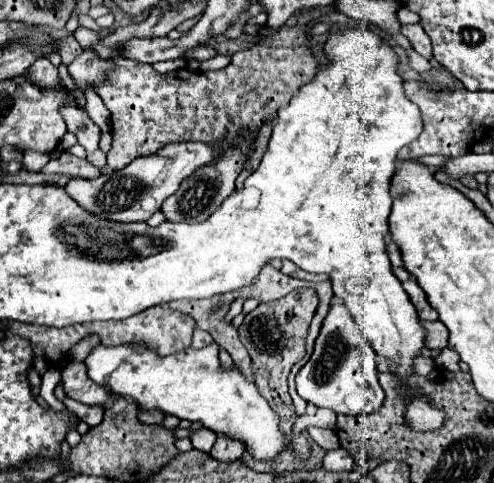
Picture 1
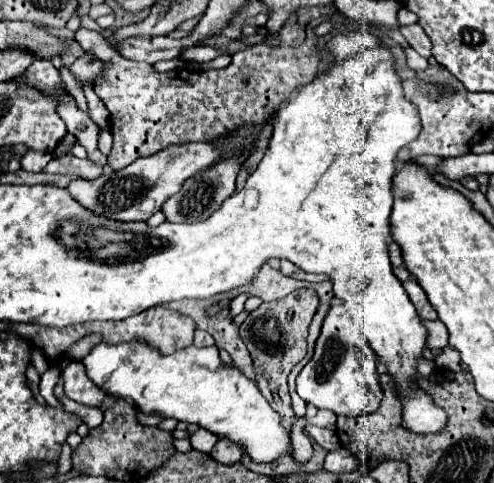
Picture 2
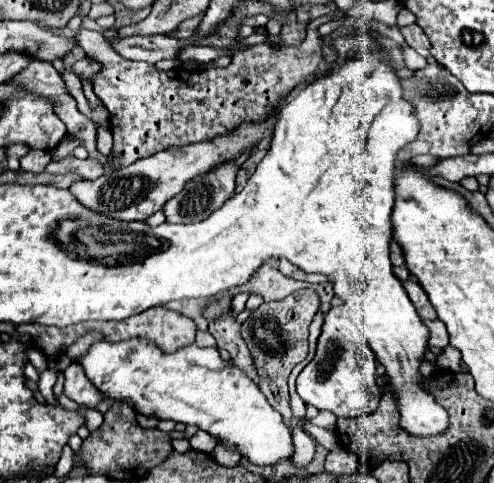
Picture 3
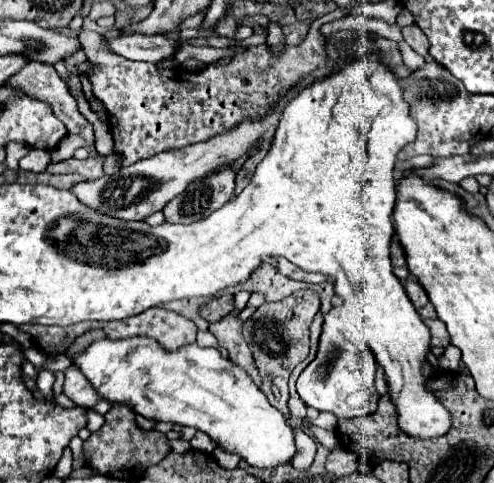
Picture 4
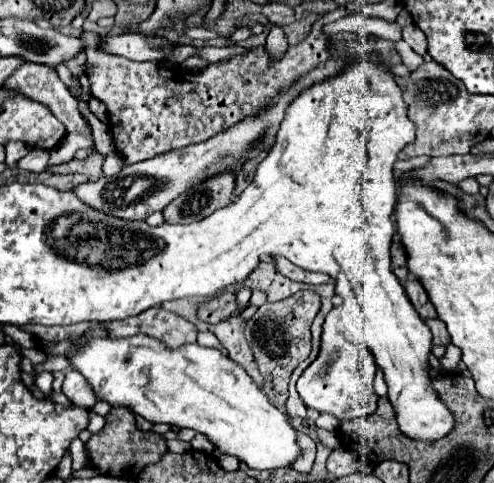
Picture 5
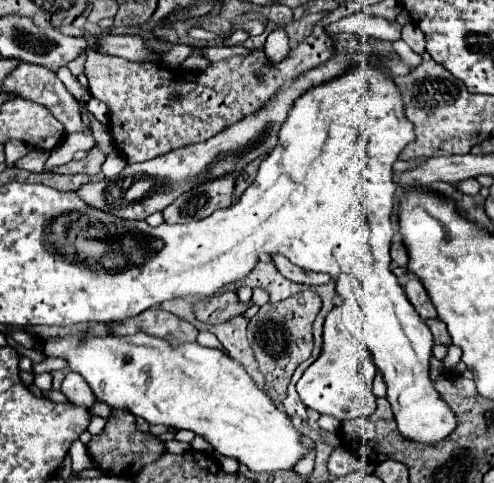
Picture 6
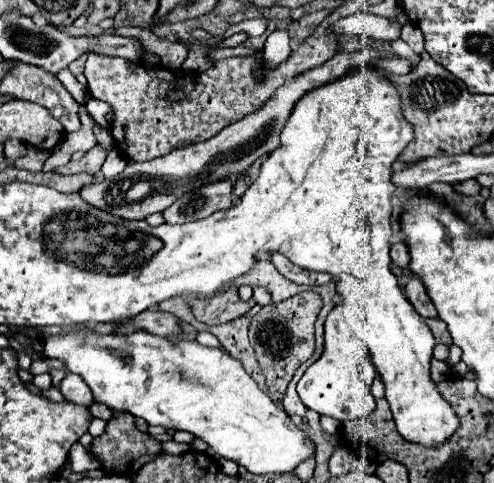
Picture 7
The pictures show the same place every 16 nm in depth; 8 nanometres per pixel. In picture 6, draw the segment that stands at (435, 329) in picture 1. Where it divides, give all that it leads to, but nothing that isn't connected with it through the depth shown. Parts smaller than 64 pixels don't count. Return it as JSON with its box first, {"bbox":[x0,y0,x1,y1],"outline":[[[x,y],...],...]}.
{"bbox":[426,318,450,344],"outline":[[[438,318],[434,320],[426,320],[428,328],[432,330],[432,336],[434,336],[434,344],[450,344],[450,336],[448,336],[448,330],[446,330],[446,324]]]}

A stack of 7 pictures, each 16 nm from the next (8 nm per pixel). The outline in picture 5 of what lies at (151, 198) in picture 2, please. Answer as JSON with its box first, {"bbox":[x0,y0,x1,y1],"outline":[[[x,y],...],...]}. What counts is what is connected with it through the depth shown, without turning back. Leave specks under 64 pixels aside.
{"bbox":[72,58,350,220],"outline":[[[350,58],[328,60],[322,68],[316,68],[316,72],[310,72],[304,80],[298,80],[296,84],[292,84],[292,88],[288,88],[288,92],[282,92],[280,100],[276,100],[276,104],[272,104],[272,108],[268,108],[268,112],[264,112],[264,116],[256,116],[256,120],[242,120],[240,124],[236,124],[236,128],[228,128],[228,132],[216,134],[214,138],[210,138],[206,142],[190,144],[190,146],[184,146],[178,150],[158,154],[150,160],[142,160],[142,162],[130,164],[130,166],[124,166],[118,172],[118,176],[112,176],[112,178],[102,176],[94,182],[78,184],[72,192],[86,206],[100,210],[104,214],[110,214],[110,216],[116,216],[122,220],[146,220],[150,214],[164,210],[164,206],[170,204],[176,196],[180,196],[180,192],[184,192],[188,188],[188,184],[202,180],[204,176],[222,172],[222,170],[240,170],[246,160],[254,158],[262,150],[264,136],[266,136],[266,142],[272,146],[276,128],[278,128],[280,120],[284,118],[284,108],[292,102],[292,98],[296,98],[310,84],[316,84],[324,78],[334,76],[348,60]]]}

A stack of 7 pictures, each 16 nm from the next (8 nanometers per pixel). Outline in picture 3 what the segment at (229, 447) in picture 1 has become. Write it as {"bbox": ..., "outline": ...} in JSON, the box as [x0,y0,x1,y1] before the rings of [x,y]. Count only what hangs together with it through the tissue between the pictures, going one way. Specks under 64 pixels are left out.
{"bbox":[212,442,240,466],"outline":[[[218,442],[216,448],[212,450],[212,458],[218,458],[218,462],[224,466],[232,466],[232,464],[240,462],[240,452],[236,448],[226,446],[224,442]]]}

